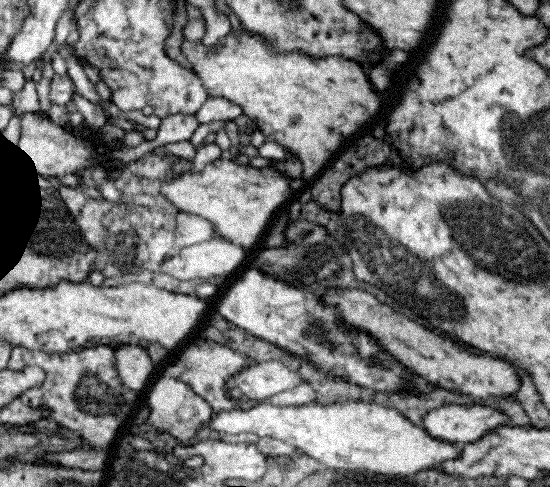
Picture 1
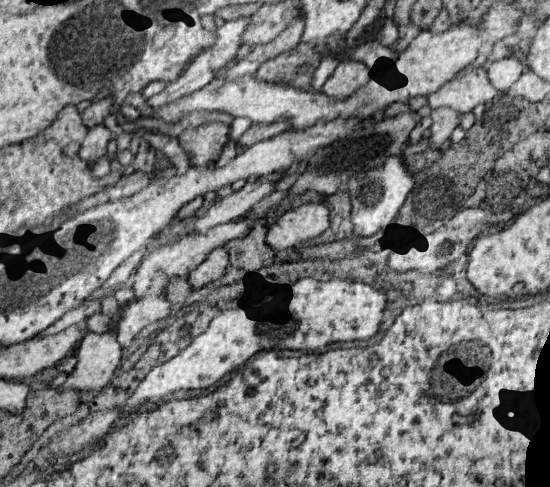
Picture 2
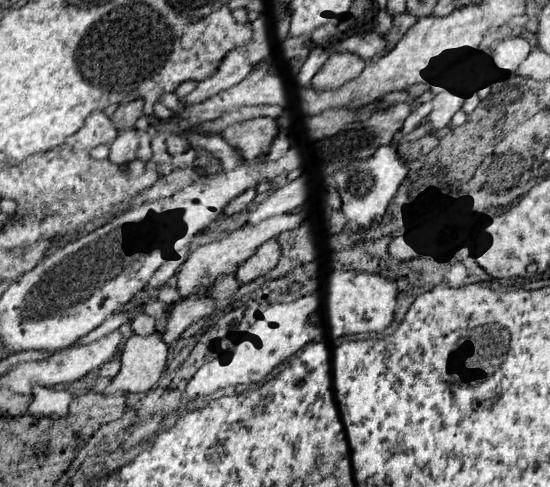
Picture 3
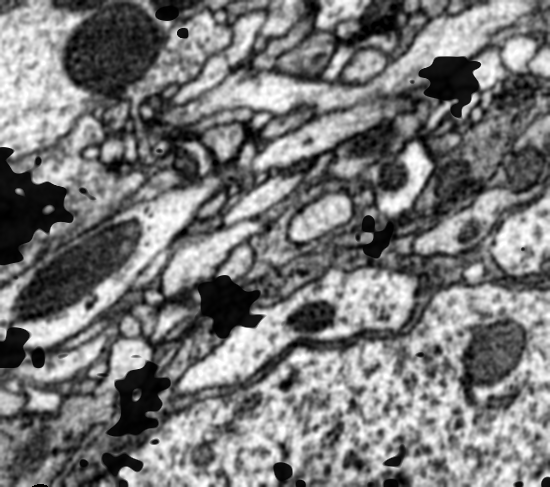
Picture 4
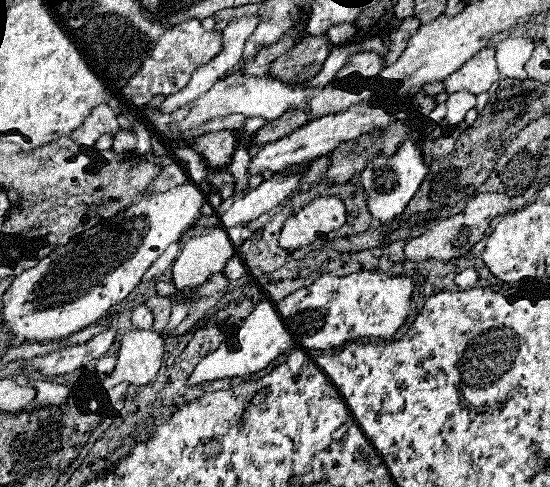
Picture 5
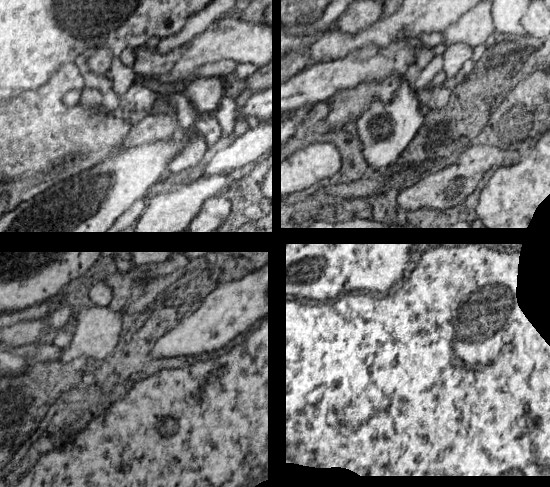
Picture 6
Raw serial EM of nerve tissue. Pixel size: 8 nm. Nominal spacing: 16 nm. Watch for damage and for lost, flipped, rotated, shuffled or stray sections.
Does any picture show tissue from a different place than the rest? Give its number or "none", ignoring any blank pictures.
1

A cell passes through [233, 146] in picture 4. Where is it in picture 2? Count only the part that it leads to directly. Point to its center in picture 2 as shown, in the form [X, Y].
[203, 145]

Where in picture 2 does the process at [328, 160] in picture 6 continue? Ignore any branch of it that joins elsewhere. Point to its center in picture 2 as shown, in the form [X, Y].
[309, 222]

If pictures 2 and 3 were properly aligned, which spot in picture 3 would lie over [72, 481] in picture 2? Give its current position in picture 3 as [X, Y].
[121, 485]

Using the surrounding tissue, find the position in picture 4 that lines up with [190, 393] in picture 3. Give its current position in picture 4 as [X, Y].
[176, 395]

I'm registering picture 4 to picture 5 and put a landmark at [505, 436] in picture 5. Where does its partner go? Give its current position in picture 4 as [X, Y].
[511, 432]

